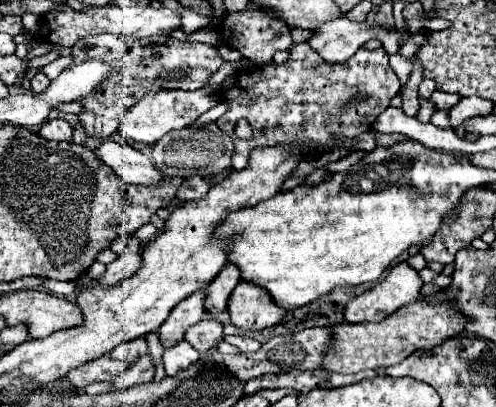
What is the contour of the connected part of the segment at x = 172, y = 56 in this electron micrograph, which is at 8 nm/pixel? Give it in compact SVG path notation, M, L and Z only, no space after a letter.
M126 35L84 37L72 47L72 57L74 63L80 63L84 59L104 59L120 67L116 75L110 75L108 79L104 79L104 83L100 83L100 87L96 87L96 95L88 95L88 99L80 101L84 109L78 117L84 123L86 133L92 137L110 137L118 133L124 111L128 111L132 103L138 103L138 99L142 99L148 91L200 89L224 63L218 47L214 45L178 41L162 35L152 35L146 39Z

